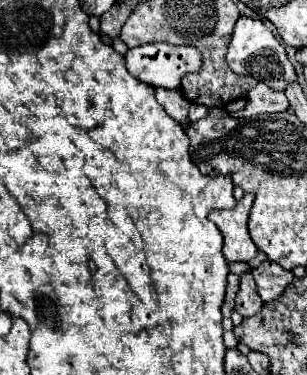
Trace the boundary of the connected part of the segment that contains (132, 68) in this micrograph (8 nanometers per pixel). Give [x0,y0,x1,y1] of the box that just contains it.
[124,42,202,90]

